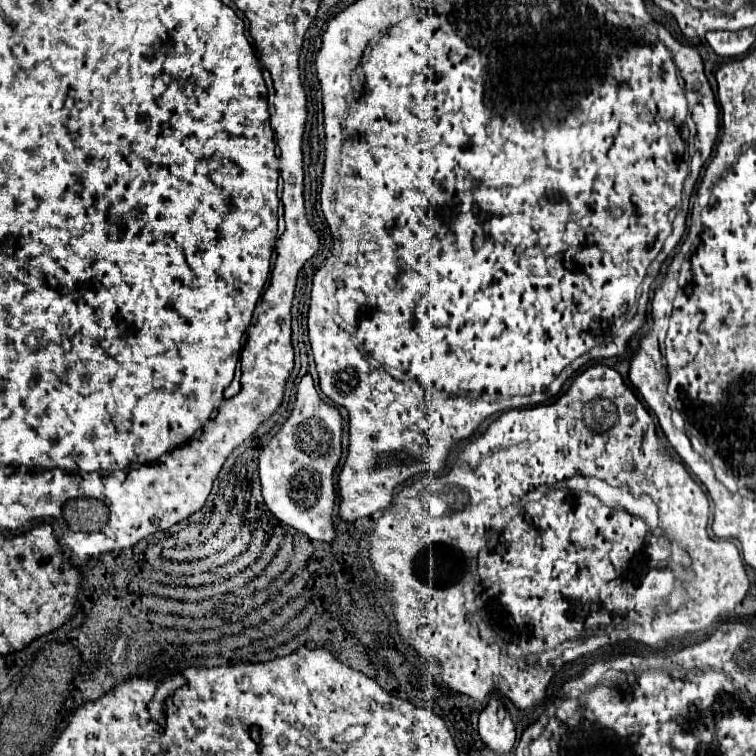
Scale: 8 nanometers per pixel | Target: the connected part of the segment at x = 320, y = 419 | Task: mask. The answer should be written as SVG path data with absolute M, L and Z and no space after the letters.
M306 374L298 384L298 398L296 398L296 406L290 418L260 454L260 482L262 482L262 496L264 496L268 510L284 524L304 532L310 540L322 540L322 542L334 540L334 522L332 522L334 504L336 504L334 468L338 466L338 460L342 454L340 440L342 440L340 412L334 406L320 400L316 386L312 382L312 376Z

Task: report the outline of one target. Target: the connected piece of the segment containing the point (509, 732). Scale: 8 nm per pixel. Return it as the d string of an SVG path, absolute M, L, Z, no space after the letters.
M494 694L488 706L480 712L478 734L494 754L510 754L510 750L514 748L516 728L508 712L504 710L500 696Z

